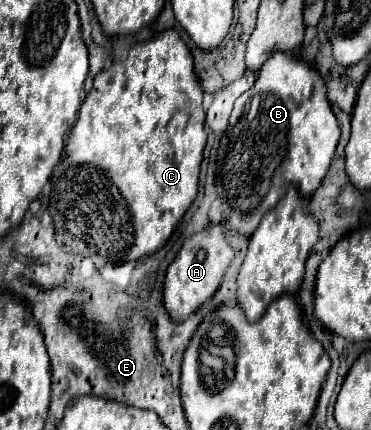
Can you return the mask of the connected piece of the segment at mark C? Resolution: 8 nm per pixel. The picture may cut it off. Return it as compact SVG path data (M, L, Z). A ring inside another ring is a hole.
M166 30L146 44L132 46L126 62L102 70L94 78L94 88L88 92L78 122L68 136L64 148L66 156L62 158L60 168L54 168L52 172L48 210L54 218L56 234L76 256L90 258L96 268L154 254L166 244L172 230L196 198L204 146L202 86L194 74L192 54L180 40L178 32ZM108 180L116 188L108 188ZM114 190L120 198L114 198Z

